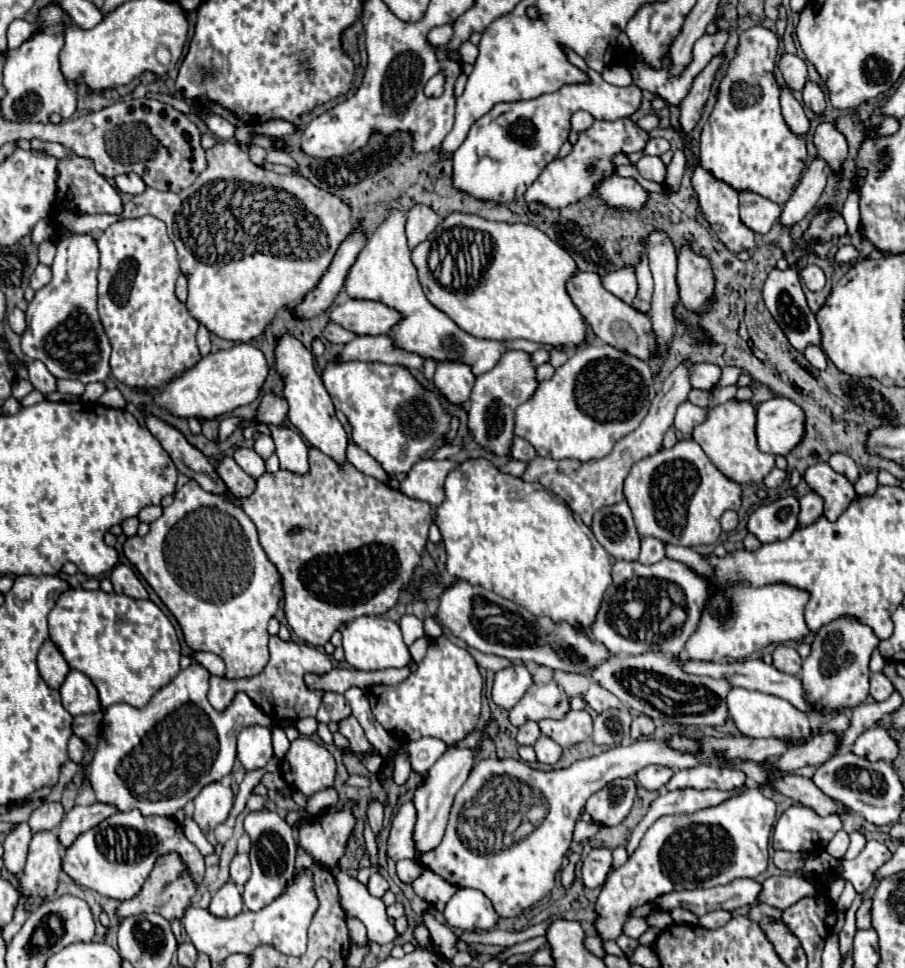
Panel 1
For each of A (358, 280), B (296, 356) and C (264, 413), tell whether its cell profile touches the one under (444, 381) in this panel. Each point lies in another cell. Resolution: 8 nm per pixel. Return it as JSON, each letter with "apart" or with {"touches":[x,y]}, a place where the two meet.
{"A":{"touches":[462,362]},"B":"apart","C":"apart"}

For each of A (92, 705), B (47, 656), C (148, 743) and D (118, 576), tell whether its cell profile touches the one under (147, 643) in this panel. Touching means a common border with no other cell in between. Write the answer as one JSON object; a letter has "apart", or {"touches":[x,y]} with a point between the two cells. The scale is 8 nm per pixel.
{"A":{"touches":[96,690]},"B":{"touches":[60,653]},"C":{"touches":[130,706]},"D":{"touches":[130,596]}}

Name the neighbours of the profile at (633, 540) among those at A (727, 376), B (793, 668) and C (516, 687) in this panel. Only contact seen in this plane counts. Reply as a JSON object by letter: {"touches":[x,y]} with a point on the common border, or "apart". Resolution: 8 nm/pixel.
{"A":"apart","B":"apart","C":"apart"}

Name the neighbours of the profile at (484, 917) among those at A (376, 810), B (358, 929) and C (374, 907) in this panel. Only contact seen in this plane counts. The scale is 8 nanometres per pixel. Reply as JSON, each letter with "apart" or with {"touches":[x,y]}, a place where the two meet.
{"A":"apart","B":"apart","C":"apart"}

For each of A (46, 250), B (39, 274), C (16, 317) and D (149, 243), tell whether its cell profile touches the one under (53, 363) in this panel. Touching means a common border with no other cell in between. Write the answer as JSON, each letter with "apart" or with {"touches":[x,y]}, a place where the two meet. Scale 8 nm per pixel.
{"A":{"touches":[55,253]},"B":{"touches":[50,279]},"C":{"touches":[26,323]},"D":{"touches":[97,310]}}

